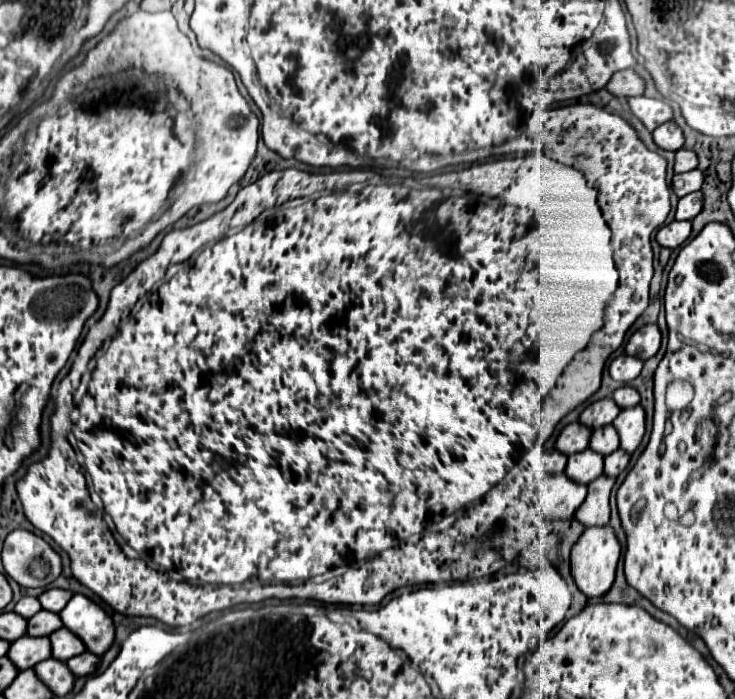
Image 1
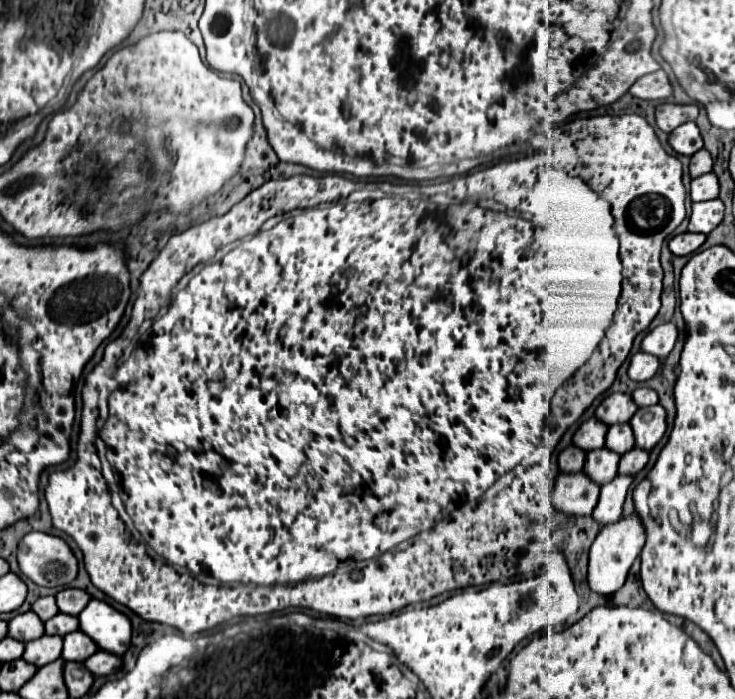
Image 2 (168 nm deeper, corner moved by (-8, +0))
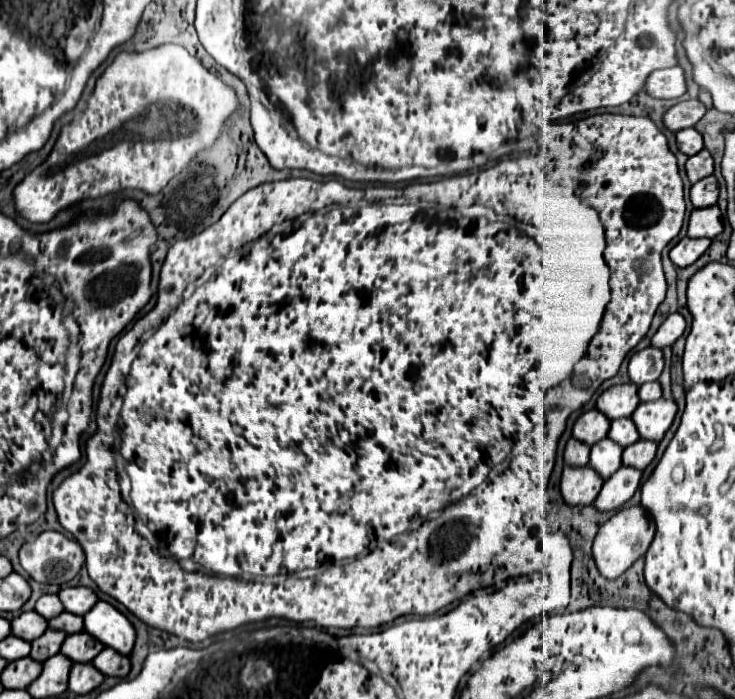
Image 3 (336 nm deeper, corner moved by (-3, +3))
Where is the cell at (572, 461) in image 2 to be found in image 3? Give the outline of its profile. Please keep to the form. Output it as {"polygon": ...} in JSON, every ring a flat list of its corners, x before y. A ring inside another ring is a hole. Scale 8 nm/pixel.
{"polygon":[[571,438,563,452,565,466,585,466,589,462,589,446]]}

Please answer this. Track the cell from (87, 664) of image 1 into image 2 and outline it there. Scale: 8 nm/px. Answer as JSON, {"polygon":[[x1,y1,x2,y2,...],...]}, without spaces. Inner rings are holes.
{"polygon":[[98,651,92,657,84,661,84,665,94,673,94,675,112,675,122,667,122,657,116,657,114,653,108,651]]}

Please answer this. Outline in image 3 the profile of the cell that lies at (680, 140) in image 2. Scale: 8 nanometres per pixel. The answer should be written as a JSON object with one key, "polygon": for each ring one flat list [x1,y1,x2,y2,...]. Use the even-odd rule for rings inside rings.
{"polygon":[[683,128,675,136,677,136,679,150,687,156,693,156,703,148,703,136,695,128]]}

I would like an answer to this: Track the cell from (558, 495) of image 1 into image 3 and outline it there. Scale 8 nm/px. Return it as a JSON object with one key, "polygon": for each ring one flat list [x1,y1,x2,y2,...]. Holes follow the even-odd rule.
{"polygon":[[565,466,561,474,561,494,569,506,591,506,603,486,601,476,589,466]]}

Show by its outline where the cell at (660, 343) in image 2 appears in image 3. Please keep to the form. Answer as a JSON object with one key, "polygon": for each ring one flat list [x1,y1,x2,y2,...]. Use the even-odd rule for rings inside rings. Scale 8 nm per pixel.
{"polygon":[[673,312,667,316,667,320,659,326,659,330,651,338,651,346,665,348,671,346,683,332,685,332,685,318,679,312]]}

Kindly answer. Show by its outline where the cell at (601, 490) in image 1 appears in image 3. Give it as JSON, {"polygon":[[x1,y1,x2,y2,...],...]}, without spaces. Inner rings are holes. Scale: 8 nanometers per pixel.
{"polygon":[[621,466,609,480,603,482,603,488,597,500,593,502,593,506,601,512,617,510,635,494,639,480,641,480,641,472,637,468]]}

